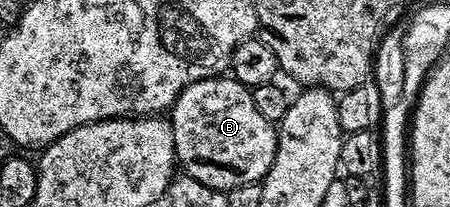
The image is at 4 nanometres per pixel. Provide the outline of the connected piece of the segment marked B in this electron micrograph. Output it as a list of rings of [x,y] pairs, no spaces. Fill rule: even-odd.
[[[216,77],[193,81],[177,97],[171,106],[169,118],[175,142],[175,158],[178,166],[201,185],[209,185],[218,191],[232,191],[234,187],[262,181],[273,165],[279,137],[276,124],[261,117],[257,105],[253,105],[252,88],[239,83],[234,77]]]

